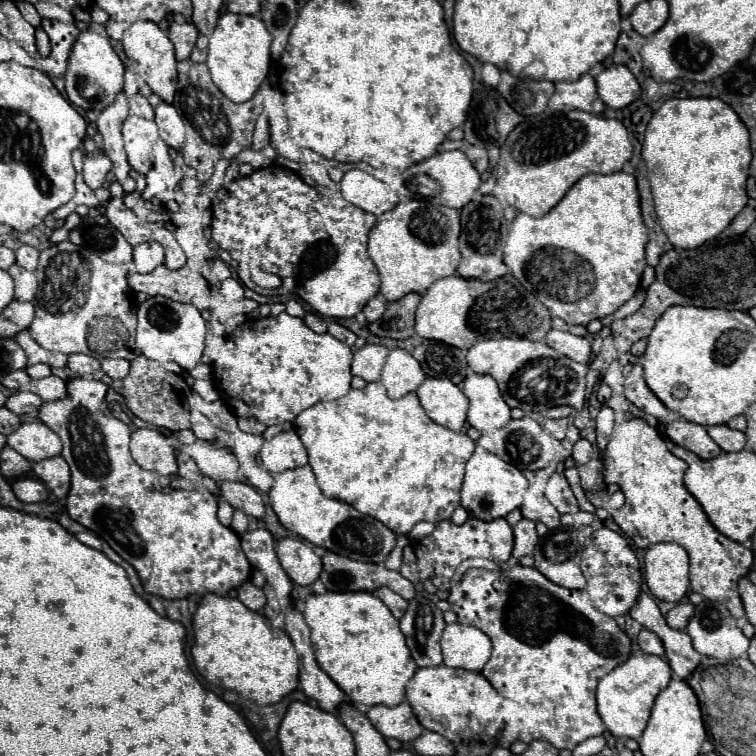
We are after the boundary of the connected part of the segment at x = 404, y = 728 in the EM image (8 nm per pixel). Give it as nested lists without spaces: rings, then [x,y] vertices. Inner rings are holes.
[[[402,700],[398,706],[372,706],[368,710],[370,722],[388,738],[398,738],[400,742],[412,742],[418,736],[422,736],[424,728],[418,724],[418,720],[412,714],[412,708],[406,700]]]

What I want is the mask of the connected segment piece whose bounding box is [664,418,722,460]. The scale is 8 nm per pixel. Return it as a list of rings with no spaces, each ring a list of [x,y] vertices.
[[[678,418],[664,426],[664,436],[670,438],[674,444],[684,446],[692,454],[696,454],[702,460],[712,460],[722,454],[722,450],[716,446],[716,442],[706,434],[706,428],[694,422],[688,422],[684,418]]]

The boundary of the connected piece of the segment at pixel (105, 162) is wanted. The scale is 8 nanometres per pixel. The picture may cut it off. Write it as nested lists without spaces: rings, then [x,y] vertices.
[[[102,154],[102,156],[88,156],[88,158],[84,160],[84,168],[82,168],[84,182],[86,182],[92,190],[100,188],[102,182],[104,182],[106,172],[110,170],[110,166],[112,166],[112,162],[110,162],[108,156],[104,156],[104,154]]]

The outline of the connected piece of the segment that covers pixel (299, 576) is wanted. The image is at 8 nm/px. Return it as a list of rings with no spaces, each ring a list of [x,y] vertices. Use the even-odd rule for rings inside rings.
[[[282,538],[276,544],[276,554],[294,584],[310,586],[322,572],[322,560],[314,554],[314,548],[300,538]]]

